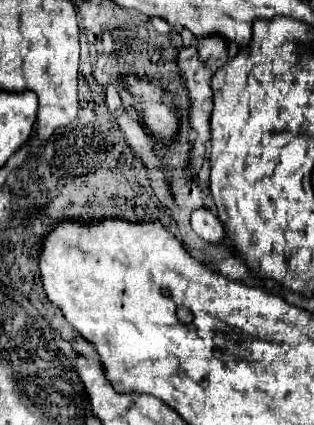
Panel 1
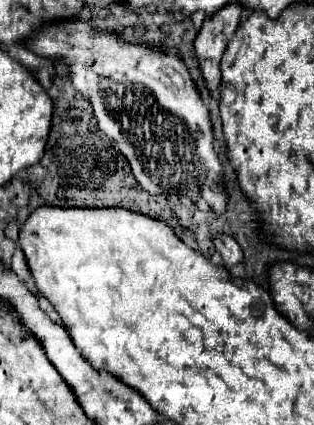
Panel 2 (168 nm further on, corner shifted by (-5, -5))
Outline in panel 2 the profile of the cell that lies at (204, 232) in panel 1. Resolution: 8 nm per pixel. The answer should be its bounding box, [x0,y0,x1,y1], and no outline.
[213,233,243,265]

